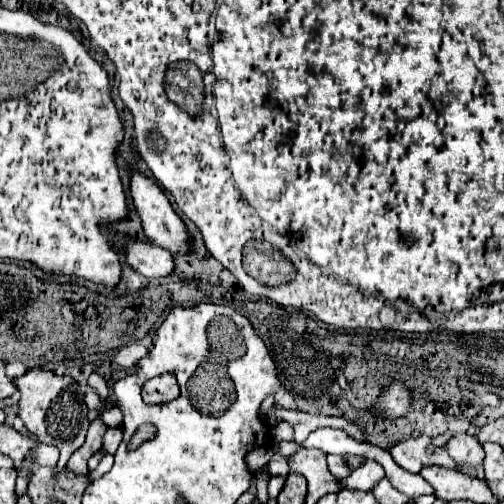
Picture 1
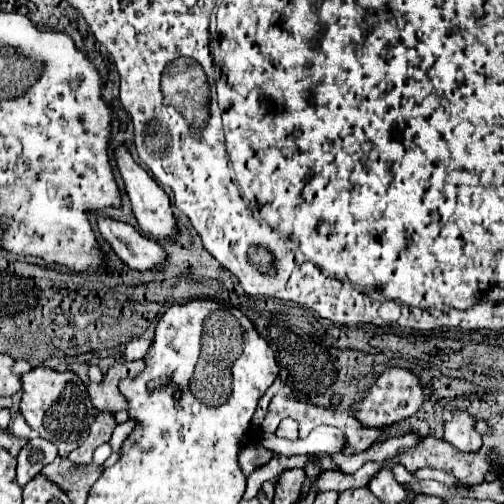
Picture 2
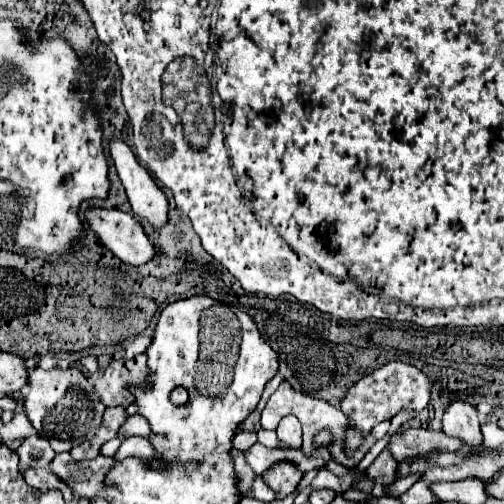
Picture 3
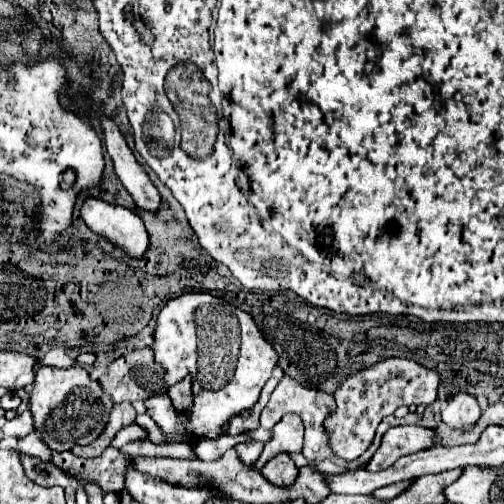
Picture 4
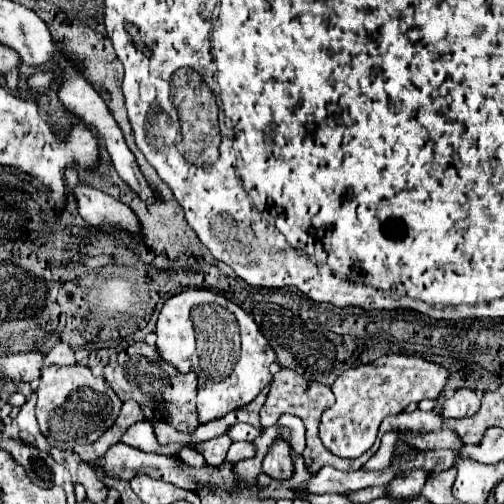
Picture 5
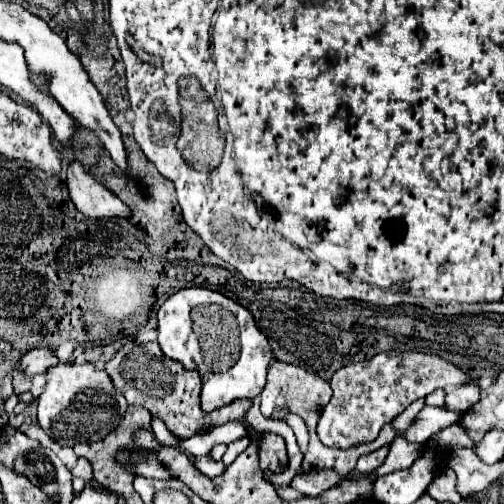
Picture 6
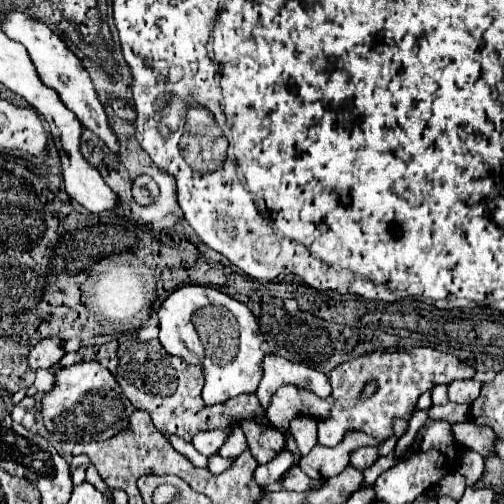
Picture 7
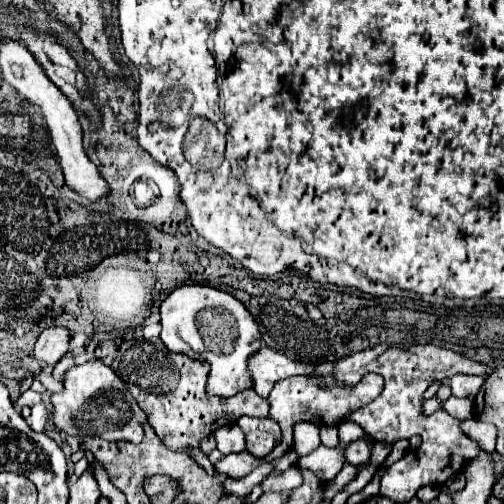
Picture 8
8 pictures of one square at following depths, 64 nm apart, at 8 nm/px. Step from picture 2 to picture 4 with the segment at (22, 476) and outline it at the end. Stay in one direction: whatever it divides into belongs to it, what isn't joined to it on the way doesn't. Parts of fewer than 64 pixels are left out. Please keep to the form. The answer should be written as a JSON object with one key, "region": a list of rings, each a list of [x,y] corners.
{"region":[[[28,434],[22,440],[18,440],[16,450],[20,454],[28,454],[28,456],[34,456],[34,458],[44,458],[44,460],[50,460],[52,458],[50,448],[36,434]]]}

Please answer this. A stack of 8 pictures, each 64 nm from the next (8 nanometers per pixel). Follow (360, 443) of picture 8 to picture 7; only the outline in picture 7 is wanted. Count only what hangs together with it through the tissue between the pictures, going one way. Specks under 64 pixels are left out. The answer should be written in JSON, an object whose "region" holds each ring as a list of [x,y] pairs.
{"region":[[[358,448],[352,454],[352,466],[356,470],[364,470],[364,468],[370,468],[378,458],[380,458],[378,448]]]}

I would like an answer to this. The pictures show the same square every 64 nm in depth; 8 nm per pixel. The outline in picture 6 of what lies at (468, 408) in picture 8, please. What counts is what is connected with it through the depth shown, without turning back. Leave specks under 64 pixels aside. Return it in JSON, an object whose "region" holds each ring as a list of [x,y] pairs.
{"region":[[[426,406],[422,408],[416,418],[412,420],[412,424],[402,432],[402,438],[410,440],[410,442],[426,442],[432,434],[444,430],[446,426],[454,424],[460,420],[462,414],[456,414],[448,408],[432,408],[432,406]]]}

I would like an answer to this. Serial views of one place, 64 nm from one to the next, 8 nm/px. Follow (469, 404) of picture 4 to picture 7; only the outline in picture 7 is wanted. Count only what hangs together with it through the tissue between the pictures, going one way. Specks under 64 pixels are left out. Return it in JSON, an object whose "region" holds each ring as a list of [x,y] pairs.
{"region":[[[456,380],[448,386],[448,400],[454,404],[472,404],[480,394],[482,384],[478,380]]]}

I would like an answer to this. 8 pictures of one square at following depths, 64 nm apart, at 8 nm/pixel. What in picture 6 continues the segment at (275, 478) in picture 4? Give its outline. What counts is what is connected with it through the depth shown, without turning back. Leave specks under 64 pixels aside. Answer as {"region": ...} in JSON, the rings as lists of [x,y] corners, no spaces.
{"region":[[[264,434],[262,446],[260,446],[260,468],[280,474],[284,468],[288,468],[288,456],[286,456],[286,444],[284,438],[278,434]]]}

